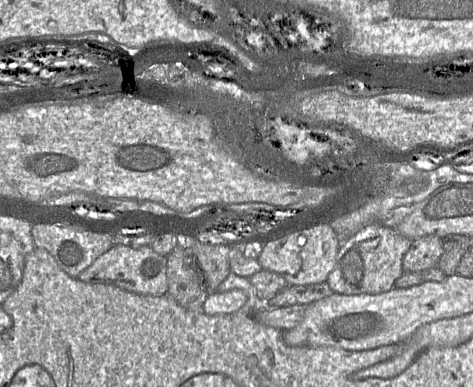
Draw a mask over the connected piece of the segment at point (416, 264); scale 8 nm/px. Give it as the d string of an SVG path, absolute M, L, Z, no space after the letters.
M423 236L412 241L403 257L404 272L420 273L437 267L443 254L443 240L437 236Z

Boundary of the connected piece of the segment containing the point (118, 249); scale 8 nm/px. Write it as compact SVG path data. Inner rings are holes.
M113 245L79 274L79 280L89 284L110 284L128 292L164 296L167 295L167 257L154 252L150 246L131 248Z

